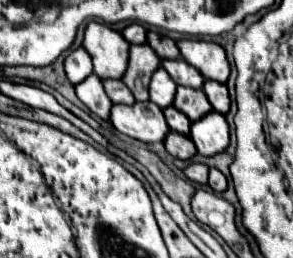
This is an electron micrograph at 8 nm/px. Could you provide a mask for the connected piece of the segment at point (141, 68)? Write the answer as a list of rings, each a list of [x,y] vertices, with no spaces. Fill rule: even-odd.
[[[145,43],[145,45],[131,45],[129,49],[129,67],[123,75],[123,83],[129,87],[133,97],[137,101],[149,99],[149,81],[153,71],[161,65],[161,59],[157,53]]]

